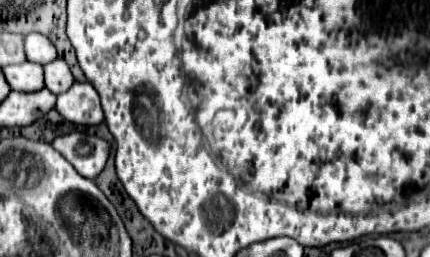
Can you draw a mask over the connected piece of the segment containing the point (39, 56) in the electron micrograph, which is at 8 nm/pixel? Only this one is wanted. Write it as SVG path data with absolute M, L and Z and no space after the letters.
M32 32L32 34L26 36L24 50L26 50L28 60L36 62L36 64L48 64L48 62L58 58L58 52L56 52L54 44L46 36L42 36L38 32Z

